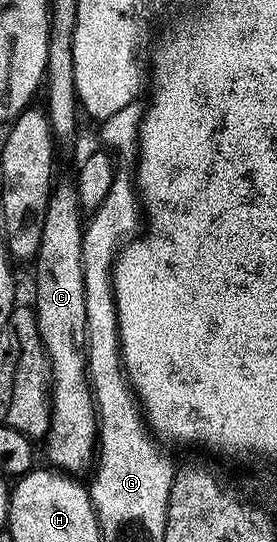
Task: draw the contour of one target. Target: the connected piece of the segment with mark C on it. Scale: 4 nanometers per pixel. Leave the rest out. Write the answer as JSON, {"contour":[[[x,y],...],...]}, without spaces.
{"contour":[[[59,182],[57,186],[50,192],[50,200],[48,201],[48,209],[44,213],[44,225],[40,233],[40,245],[38,246],[37,255],[33,256],[34,263],[34,300],[32,306],[34,316],[36,317],[36,325],[38,332],[42,338],[42,350],[46,352],[48,360],[48,395],[50,391],[50,428],[46,431],[46,459],[51,468],[57,469],[62,473],[78,473],[74,471],[91,470],[92,464],[96,459],[96,444],[99,442],[99,421],[98,408],[94,402],[94,393],[90,389],[90,377],[86,374],[86,353],[84,350],[84,328],[86,326],[86,294],[84,293],[84,265],[82,264],[82,233],[84,230],[84,211],[79,206],[78,188],[73,182]]]}

